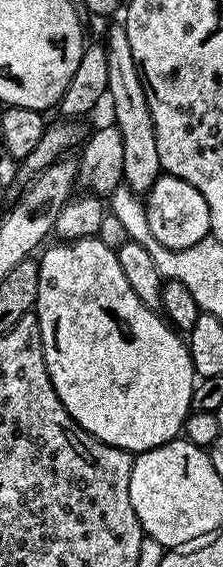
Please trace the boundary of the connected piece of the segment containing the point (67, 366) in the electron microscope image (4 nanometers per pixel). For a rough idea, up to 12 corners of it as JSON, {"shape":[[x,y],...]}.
{"shape":[[96,236],[40,251],[67,412],[134,455],[191,413],[186,339]]}

